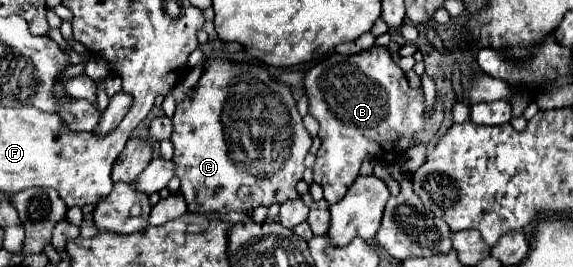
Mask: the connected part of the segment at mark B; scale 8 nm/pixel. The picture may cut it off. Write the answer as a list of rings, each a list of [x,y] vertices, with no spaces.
[[[371,47],[357,55],[331,55],[327,61],[317,63],[311,71],[305,75],[305,93],[309,97],[309,113],[319,121],[319,139],[321,147],[317,151],[315,159],[315,183],[323,187],[325,201],[329,205],[343,199],[351,183],[357,179],[361,163],[365,157],[377,159],[377,163],[391,163],[403,157],[411,147],[415,145],[429,145],[431,139],[437,135],[443,117],[445,107],[443,99],[435,97],[435,103],[431,107],[431,113],[425,113],[425,95],[421,89],[413,89],[405,77],[405,73],[397,67],[397,63],[391,59],[387,47]]]

